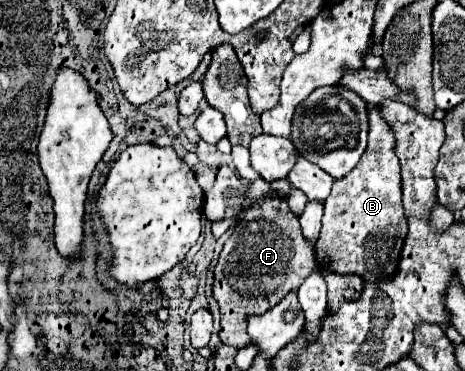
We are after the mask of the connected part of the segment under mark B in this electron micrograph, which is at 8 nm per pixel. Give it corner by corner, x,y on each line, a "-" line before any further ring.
368,107
368,147
358,165
348,175
334,181
332,193
324,205
322,231
314,245
318,267
334,273
356,273
364,281
388,279
388,275
396,271
396,257
400,255
400,247
408,233
400,199
400,165
394,153
392,131
384,127
378,107

